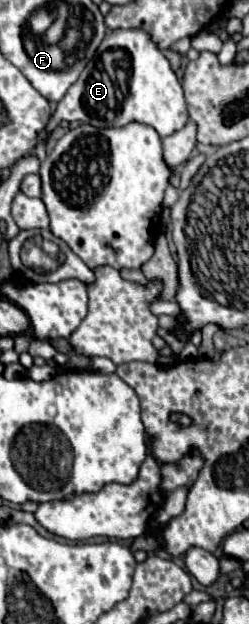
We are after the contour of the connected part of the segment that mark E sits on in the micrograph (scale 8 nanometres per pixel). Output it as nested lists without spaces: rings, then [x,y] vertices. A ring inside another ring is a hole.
[[[117,29],[107,31],[95,57],[87,63],[67,95],[57,103],[47,127],[37,133],[37,139],[47,141],[61,121],[81,121],[99,129],[123,127],[137,121],[153,127],[159,137],[165,139],[185,127],[189,113],[181,83],[151,37],[141,29]]]

